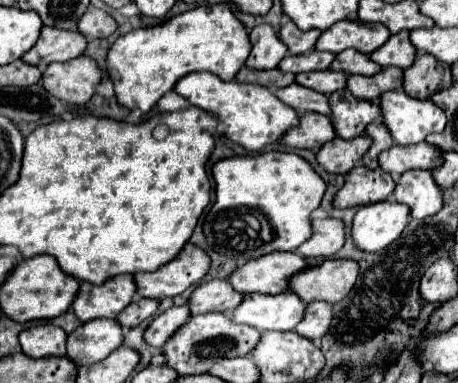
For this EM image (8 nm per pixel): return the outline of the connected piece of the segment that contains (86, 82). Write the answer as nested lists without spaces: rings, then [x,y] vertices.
[[[88,55],[76,57],[72,61],[66,63],[50,63],[48,69],[42,75],[42,83],[46,87],[46,91],[70,105],[84,105],[90,101],[90,97],[96,93],[96,85],[102,81],[102,71],[96,65],[96,61]]]

